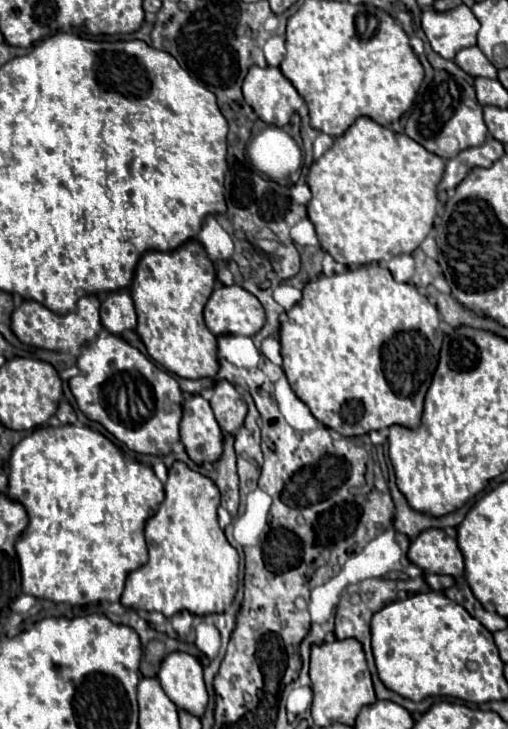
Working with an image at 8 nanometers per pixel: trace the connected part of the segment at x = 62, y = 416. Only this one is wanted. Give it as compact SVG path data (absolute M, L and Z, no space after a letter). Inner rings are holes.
M63 399L61 403L59 403L59 409L57 409L57 419L63 423L63 425L73 425L75 421L77 421L77 417L75 417L75 411L71 409L71 405Z

